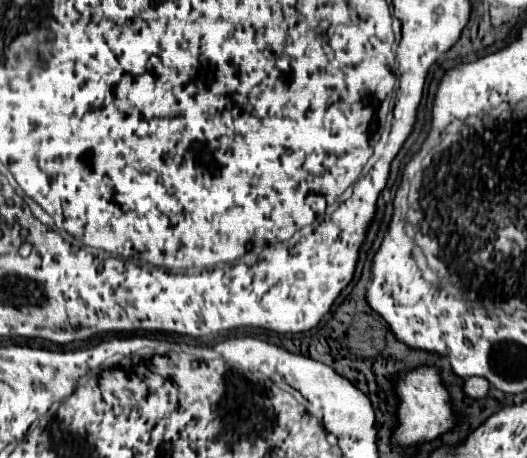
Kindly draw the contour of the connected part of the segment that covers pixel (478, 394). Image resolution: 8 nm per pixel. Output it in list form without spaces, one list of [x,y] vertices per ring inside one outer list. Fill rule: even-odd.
[[[477,376],[467,378],[467,380],[463,382],[463,394],[469,396],[469,398],[473,398],[473,400],[483,398],[483,396],[487,394],[487,390],[489,390],[489,382],[487,382],[487,380],[481,380],[481,378],[477,378]]]

